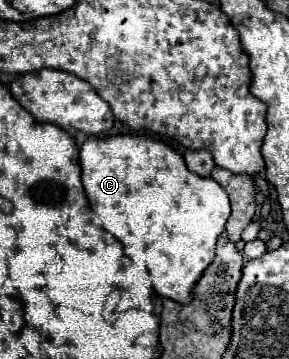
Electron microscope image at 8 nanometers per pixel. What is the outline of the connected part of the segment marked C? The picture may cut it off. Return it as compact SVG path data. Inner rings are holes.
M145 135L89 137L81 147L79 163L91 209L99 217L101 227L121 241L125 257L137 267L147 269L153 289L159 295L165 295L173 301L191 301L191 289L213 261L217 237L223 233L229 219L231 207L227 193L215 181L211 181L211 177L191 173L185 167L183 155L171 145Z

